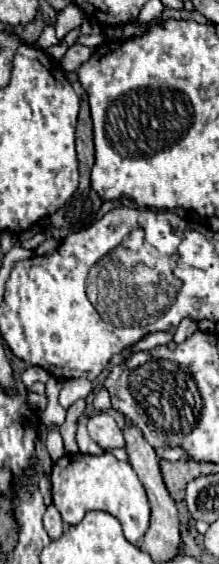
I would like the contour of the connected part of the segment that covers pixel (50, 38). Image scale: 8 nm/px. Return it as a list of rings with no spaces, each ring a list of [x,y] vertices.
[[[46,26],[44,32],[42,32],[42,36],[36,40],[36,46],[40,46],[40,50],[46,50],[46,48],[59,44],[59,42],[60,40],[54,34],[54,26]]]

